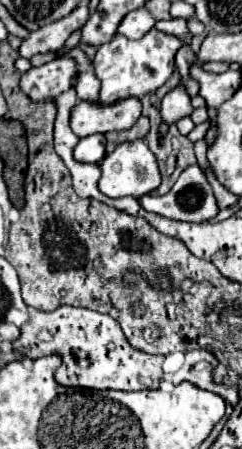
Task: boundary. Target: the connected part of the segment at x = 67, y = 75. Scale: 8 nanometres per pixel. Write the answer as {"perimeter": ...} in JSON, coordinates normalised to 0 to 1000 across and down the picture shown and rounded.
{"perimeter":[[[227,129],[87,165],[87,200],[145,227],[219,223],[310,187],[318,143],[302,129]]]}

